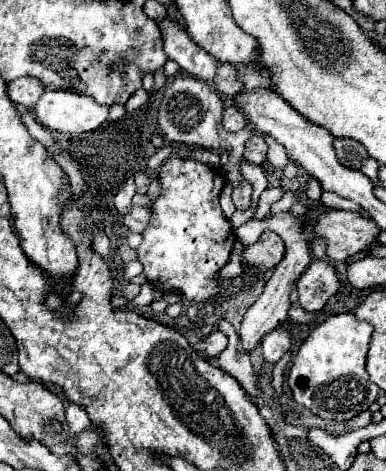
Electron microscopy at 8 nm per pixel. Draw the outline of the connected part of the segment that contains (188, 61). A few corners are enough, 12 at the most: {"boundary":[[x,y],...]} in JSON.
{"boundary":[[171,16],[163,50],[187,74],[213,82],[219,62]]}

